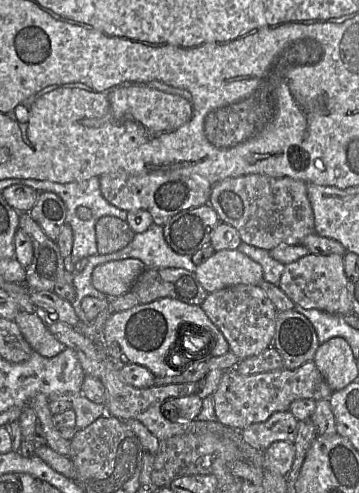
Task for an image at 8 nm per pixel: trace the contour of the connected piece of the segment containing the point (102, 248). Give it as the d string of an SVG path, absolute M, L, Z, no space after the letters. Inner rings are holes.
M112 216L100 218L95 225L97 254L106 255L125 248L135 235L126 220Z

